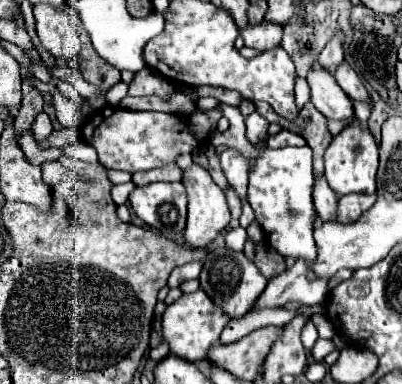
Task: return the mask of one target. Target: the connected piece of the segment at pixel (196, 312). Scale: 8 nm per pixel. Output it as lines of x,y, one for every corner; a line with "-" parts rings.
197,290
193,294
183,294
171,306
167,306
161,322
163,340
169,344
171,354
189,362
201,362
207,356
207,350
219,342
219,334
227,322
229,318
209,300
209,296
203,290

